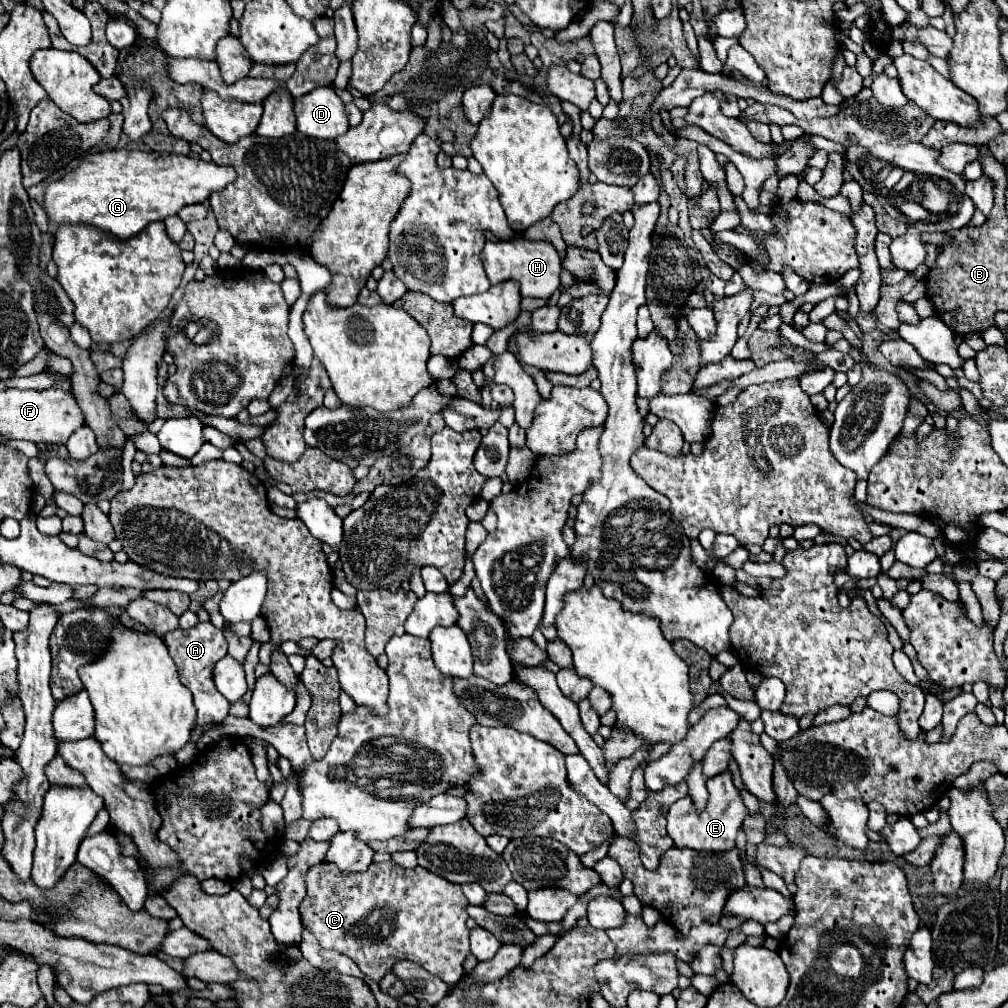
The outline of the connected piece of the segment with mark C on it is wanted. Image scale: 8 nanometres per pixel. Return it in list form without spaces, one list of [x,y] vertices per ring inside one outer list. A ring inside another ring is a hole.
[[[390,860],[370,864],[366,872],[344,872],[330,862],[322,862],[308,870],[306,886],[308,894],[300,904],[302,922],[312,930],[322,948],[346,954],[374,982],[380,982],[398,960],[414,960],[430,974],[442,978],[448,986],[456,986],[464,976],[462,962],[470,954],[470,930],[466,926],[468,900],[464,898],[460,884],[452,884],[422,866],[408,870]]]

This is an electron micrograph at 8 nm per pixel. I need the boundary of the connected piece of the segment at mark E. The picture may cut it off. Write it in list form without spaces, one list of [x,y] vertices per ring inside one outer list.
[[[730,770],[710,778],[706,782],[708,786],[708,796],[710,800],[706,802],[706,808],[702,812],[696,810],[696,806],[692,806],[692,798],[684,796],[678,802],[674,802],[666,814],[668,820],[668,836],[674,840],[674,846],[678,848],[694,848],[694,850],[712,850],[712,852],[720,852],[720,850],[730,850],[734,848],[734,840],[738,830],[742,828],[742,822],[748,814],[740,792],[734,788],[732,784],[732,774]]]

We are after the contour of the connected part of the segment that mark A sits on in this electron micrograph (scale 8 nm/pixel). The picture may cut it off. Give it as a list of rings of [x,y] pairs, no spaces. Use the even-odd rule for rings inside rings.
[[[198,622],[194,628],[176,628],[164,636],[164,642],[170,650],[170,656],[176,662],[180,680],[186,682],[186,688],[194,696],[194,706],[196,706],[196,726],[206,726],[206,724],[220,724],[230,708],[230,702],[216,690],[212,682],[212,670],[214,664],[226,656],[226,638],[224,634],[212,626],[212,622]]]

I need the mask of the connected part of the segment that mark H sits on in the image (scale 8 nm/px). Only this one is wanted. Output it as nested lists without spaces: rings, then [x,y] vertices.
[[[526,238],[506,242],[486,242],[482,250],[482,262],[492,284],[500,284],[504,280],[518,280],[522,296],[550,298],[560,288],[562,258],[558,256],[558,252],[550,242],[534,242]]]

